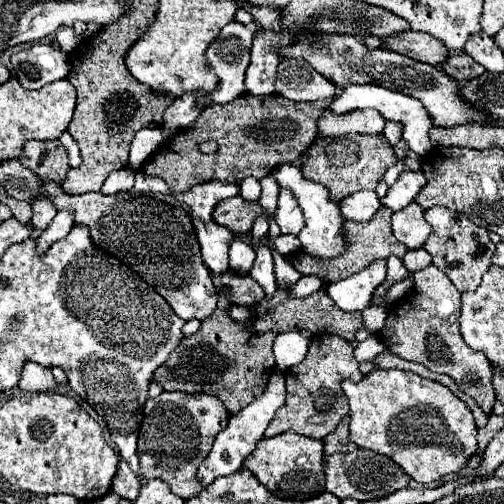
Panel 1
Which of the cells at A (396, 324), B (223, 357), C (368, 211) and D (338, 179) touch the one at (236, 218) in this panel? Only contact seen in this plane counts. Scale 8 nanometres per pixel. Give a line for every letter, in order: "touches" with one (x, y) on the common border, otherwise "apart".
A: apart
B: apart
C: apart
D: apart

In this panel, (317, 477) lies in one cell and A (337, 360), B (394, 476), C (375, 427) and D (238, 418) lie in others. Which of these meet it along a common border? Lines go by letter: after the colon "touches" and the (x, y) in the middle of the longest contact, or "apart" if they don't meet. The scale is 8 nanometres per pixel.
A: touches (295, 432)
B: touches (323, 472)
C: apart
D: touches (251, 452)

